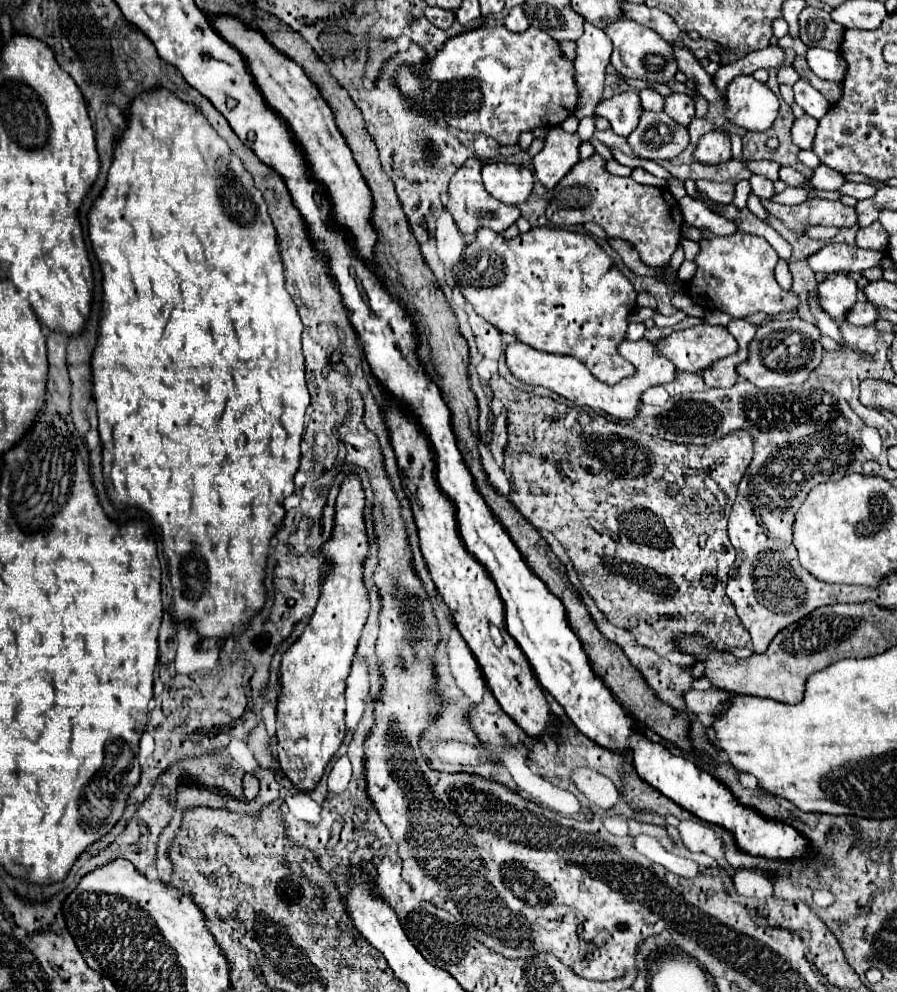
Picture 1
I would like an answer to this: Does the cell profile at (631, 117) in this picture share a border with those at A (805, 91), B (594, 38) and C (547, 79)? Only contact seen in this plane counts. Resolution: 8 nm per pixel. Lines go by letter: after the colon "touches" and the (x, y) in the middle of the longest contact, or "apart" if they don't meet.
A: apart
B: touches (595, 107)
C: apart

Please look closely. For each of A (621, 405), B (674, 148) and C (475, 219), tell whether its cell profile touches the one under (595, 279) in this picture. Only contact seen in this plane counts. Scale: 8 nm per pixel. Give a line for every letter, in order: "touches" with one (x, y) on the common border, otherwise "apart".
A: touches (584, 363)
B: apart
C: touches (484, 227)

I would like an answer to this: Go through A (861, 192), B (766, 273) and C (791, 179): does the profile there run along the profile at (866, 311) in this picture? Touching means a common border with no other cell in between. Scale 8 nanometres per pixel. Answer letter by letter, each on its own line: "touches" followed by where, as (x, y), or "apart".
A: apart
B: apart
C: apart

